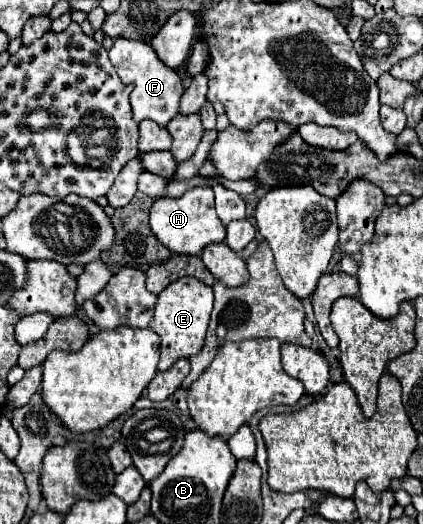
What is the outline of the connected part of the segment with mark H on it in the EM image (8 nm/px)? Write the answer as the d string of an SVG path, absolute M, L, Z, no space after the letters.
M199 186L179 198L157 198L151 206L151 230L157 240L175 254L201 254L207 244L225 240L225 226L215 214L213 188Z

